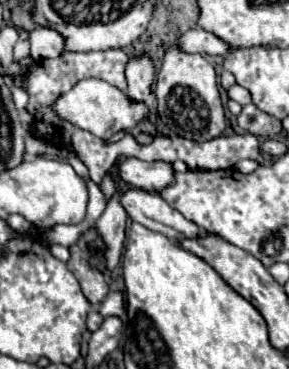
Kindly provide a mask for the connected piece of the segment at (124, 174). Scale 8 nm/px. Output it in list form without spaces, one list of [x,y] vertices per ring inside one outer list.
[[[135,157],[119,159],[119,177],[131,187],[145,191],[161,191],[169,181],[173,181],[173,167],[163,161],[141,161]]]

